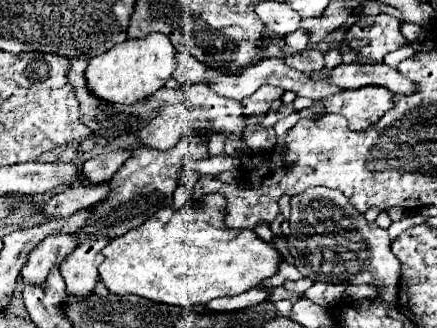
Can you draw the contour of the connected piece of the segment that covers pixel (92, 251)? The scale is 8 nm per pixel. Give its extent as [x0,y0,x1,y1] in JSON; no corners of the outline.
[60,240,108,300]

